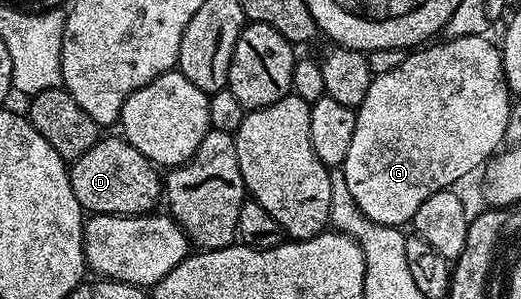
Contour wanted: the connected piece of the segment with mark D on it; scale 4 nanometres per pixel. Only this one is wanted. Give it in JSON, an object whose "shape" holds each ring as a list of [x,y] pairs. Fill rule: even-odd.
{"shape":[[[114,133],[106,137],[98,138],[87,153],[83,153],[78,159],[72,160],[69,167],[69,180],[71,189],[75,189],[75,201],[79,201],[82,212],[95,215],[148,215],[153,207],[163,199],[163,179],[158,168],[135,149],[135,145],[128,143],[120,134]]]}

